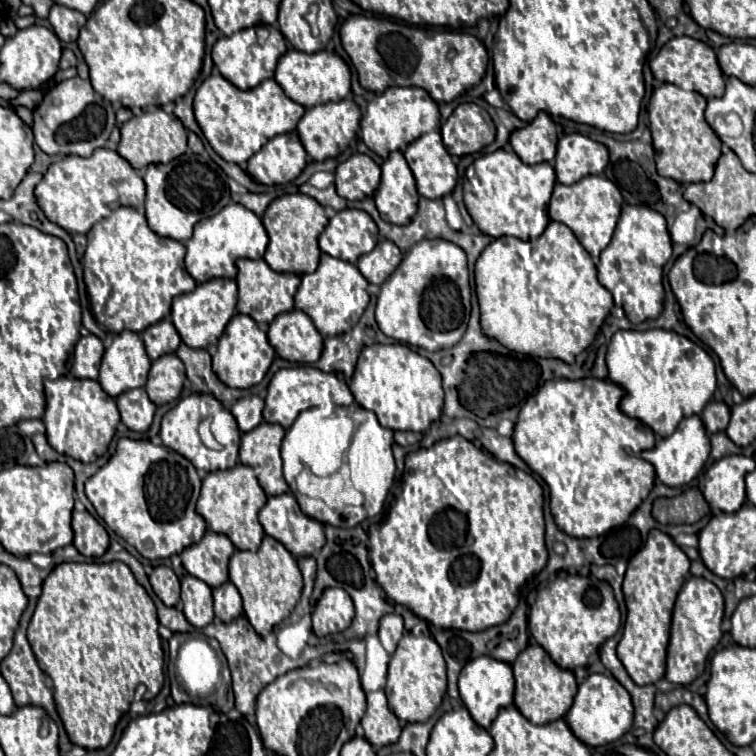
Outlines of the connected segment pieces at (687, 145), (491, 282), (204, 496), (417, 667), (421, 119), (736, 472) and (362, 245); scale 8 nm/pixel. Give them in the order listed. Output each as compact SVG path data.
M661 84L649 102L649 128L651 128L651 136L653 136L653 148L655 148L655 164L657 164L657 172L661 172L661 176L673 178L679 184L691 184L691 182L709 182L715 170L715 162L721 156L721 140L719 136L711 130L711 126L707 124L703 112L705 112L705 98L697 92L689 92L683 90L675 84Z
M549 222L547 230L537 242L531 242L531 246L513 236L493 240L477 258L475 290L481 308L481 328L487 336L497 338L503 346L515 352L559 358L565 362L573 362L575 356L593 342L613 306L611 292L597 280L597 270L589 252L579 244L571 228L561 222Z
M237 464L229 470L215 470L207 474L207 478L203 480L201 496L197 500L197 512L205 518L211 530L229 536L229 540L239 550L257 550L263 540L263 528L257 514L265 502L267 502L267 494L259 486L253 468L245 464Z
M405 632L389 662L385 694L391 710L403 722L425 722L441 704L447 690L447 668L439 644L433 636L413 636Z
M391 86L383 94L377 94L369 104L367 112L361 120L361 132L363 142L369 150L379 154L381 158L387 158L389 152L395 152L413 140L417 140L421 134L435 130L439 126L439 108L431 100L431 96L423 88L401 88Z
M743 454L723 456L705 472L705 500L721 512L737 512L745 504L745 476L753 472L755 460Z
M347 208L329 220L327 228L319 236L319 248L333 258L355 264L359 256L373 250L377 238L379 232L371 216L357 208Z

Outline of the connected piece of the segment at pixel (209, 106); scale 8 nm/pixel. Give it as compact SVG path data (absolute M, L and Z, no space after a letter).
M211 74L197 88L193 102L197 124L211 148L227 162L245 166L247 160L273 136L293 132L305 108L285 96L275 80L265 80L257 88L239 90L221 74Z

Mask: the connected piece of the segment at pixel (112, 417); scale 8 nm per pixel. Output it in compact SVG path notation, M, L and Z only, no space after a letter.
M59 376L57 380L45 382L45 400L47 408L43 422L47 426L49 444L67 456L73 456L81 462L95 462L105 454L115 428L119 424L119 410L115 398L111 398L97 380L81 380L73 376Z

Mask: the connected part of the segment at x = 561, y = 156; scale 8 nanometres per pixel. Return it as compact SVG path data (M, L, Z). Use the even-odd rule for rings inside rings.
M567 134L557 144L555 172L561 184L575 184L581 176L601 174L609 164L609 150L583 134Z

